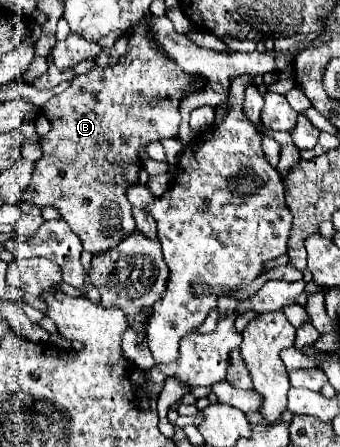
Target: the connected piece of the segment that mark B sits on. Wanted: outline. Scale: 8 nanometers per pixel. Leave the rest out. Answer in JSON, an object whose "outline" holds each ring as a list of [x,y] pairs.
{"outline":[[[142,21],[130,37],[126,55],[122,55],[116,65],[96,65],[88,73],[76,75],[62,95],[52,97],[44,105],[44,115],[50,119],[52,129],[40,139],[44,155],[36,161],[32,181],[22,193],[22,199],[32,201],[38,207],[54,205],[62,219],[80,237],[84,251],[90,251],[92,255],[100,255],[104,249],[118,245],[136,229],[126,191],[132,185],[138,185],[138,173],[142,171],[140,153],[150,141],[160,141],[168,135],[178,137],[182,121],[180,103],[188,93],[198,93],[196,79],[178,69],[178,65],[148,39],[148,31],[148,23]]]}

